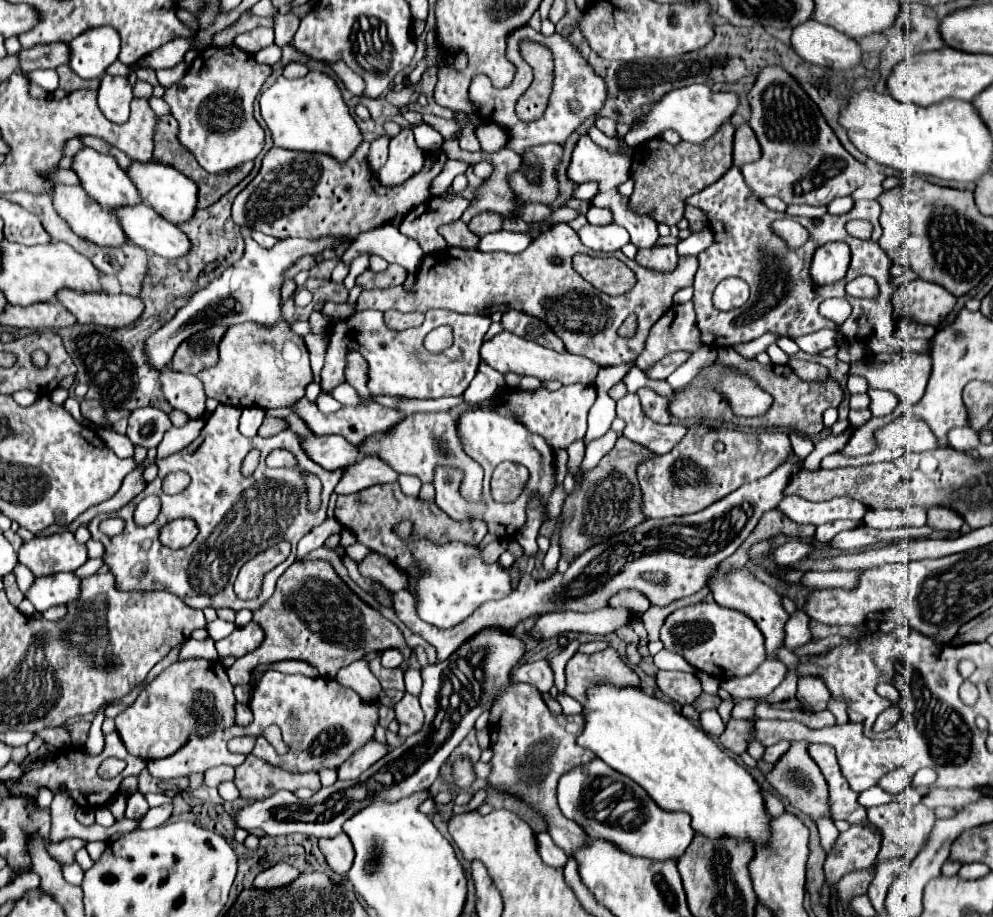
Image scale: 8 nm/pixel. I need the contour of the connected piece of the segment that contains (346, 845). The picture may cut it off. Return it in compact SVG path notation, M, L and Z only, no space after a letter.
M340 832L334 838L320 838L318 844L320 844L320 852L324 854L328 866L340 876L348 874L352 858L354 858L354 848L352 848L348 834Z

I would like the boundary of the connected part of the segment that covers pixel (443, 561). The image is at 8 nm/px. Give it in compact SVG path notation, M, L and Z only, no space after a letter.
M428 540L410 544L416 560L420 560L422 574L408 576L412 594L418 598L418 614L422 620L450 628L462 622L470 612L474 612L486 600L498 600L510 594L510 576L498 564L484 564L480 560L480 550L466 544L444 544L436 546Z

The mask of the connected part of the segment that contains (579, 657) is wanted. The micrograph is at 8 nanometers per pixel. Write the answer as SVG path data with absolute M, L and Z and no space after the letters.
M606 648L598 654L592 654L592 656L576 652L566 664L566 694L572 696L574 700L578 700L580 704L586 704L588 690L594 684L620 684L620 686L640 688L640 678L628 664L622 662L622 658L618 656L618 652L614 648Z

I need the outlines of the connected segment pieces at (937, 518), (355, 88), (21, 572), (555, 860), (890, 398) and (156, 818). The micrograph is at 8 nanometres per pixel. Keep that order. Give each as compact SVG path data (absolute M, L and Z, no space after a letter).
M932 506L928 510L928 526L936 530L960 530L964 518L950 506Z
M322 62L322 64L328 66L328 68L344 82L344 86L346 86L354 96L362 92L362 78L356 76L350 68L346 68L344 64L328 64L328 62Z
M18 564L16 566L16 570L14 570L14 574L16 574L16 580L18 580L18 586L20 586L20 590L22 590L22 594L26 596L26 592L32 588L32 584L34 584L34 574L26 568L26 566L22 566L22 564Z
M540 832L536 836L538 840L538 852L542 856L542 860L548 864L548 866L554 866L554 868L562 868L566 864L566 854L562 852L562 848L558 848L554 844L554 840L550 838L548 832Z
M868 390L868 396L870 396L870 412L872 416L886 416L888 412L892 412L898 404L896 396L890 392L890 390Z
M162 804L162 806L156 806L156 808L150 808L144 816L144 820L140 822L138 828L142 830L148 830L148 828L156 828L160 824L164 824L172 814L172 804Z

